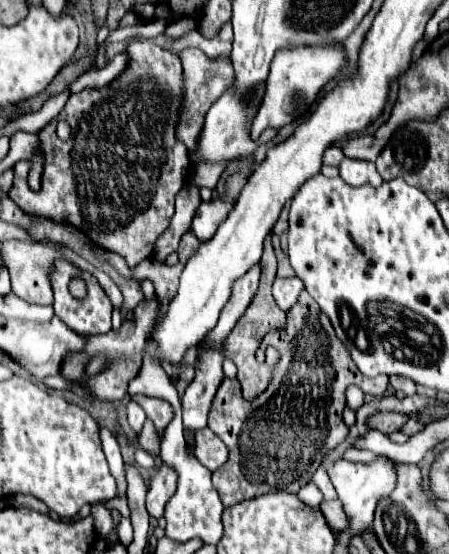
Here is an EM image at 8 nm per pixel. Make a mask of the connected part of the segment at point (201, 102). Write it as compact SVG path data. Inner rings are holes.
M183 49L179 53L179 59L183 63L183 75L185 75L185 93L187 93L187 99L185 99L185 107L183 107L183 113L181 113L181 121L179 121L179 127L177 127L177 137L189 147L189 151L193 153L197 149L197 141L199 141L199 133L203 129L203 119L205 119L205 113L207 109L217 101L217 97L229 89L235 81L235 75L233 75L233 65L231 65L231 59L229 57L217 57L217 59L211 59L207 57L201 49Z

